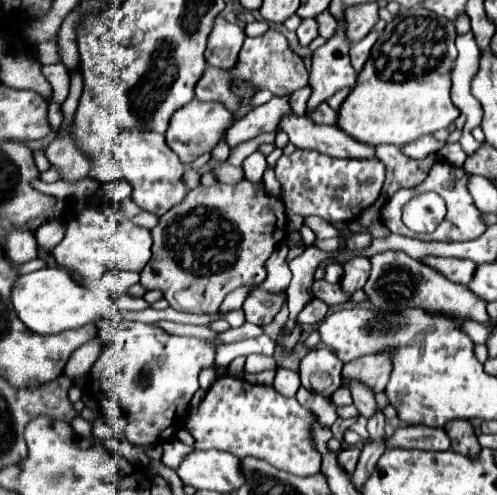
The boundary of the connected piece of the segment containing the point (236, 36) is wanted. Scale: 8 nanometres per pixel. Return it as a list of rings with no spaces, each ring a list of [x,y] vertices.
[[[217,17],[215,27],[209,35],[209,45],[205,53],[207,63],[219,69],[233,69],[245,37],[247,35],[239,25]]]

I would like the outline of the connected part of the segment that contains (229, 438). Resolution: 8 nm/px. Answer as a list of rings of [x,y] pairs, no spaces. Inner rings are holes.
[[[223,375],[205,393],[199,407],[189,415],[185,427],[195,437],[195,449],[221,449],[235,457],[259,457],[273,467],[299,477],[319,473],[321,455],[313,447],[309,427],[317,417],[301,407],[295,397],[283,397],[275,387],[251,385],[241,377]],[[253,389],[263,389],[253,397]]]

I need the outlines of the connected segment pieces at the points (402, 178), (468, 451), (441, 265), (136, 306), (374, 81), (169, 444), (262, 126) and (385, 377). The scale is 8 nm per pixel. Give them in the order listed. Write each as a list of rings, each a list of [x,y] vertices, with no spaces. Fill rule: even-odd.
[[[375,147],[375,157],[387,167],[387,179],[383,187],[385,193],[395,193],[401,187],[417,187],[421,181],[425,181],[431,165],[437,161],[435,153],[419,161],[407,159],[397,147]]]
[[[451,421],[449,425],[445,425],[447,435],[451,437],[451,449],[461,453],[461,455],[469,455],[469,457],[477,457],[481,451],[481,445],[477,443],[477,435],[471,427],[469,421]]]
[[[427,257],[427,259],[423,259],[423,263],[427,263],[429,267],[437,269],[439,273],[443,273],[449,281],[461,283],[461,285],[467,285],[473,279],[473,271],[477,269],[477,263],[473,263],[471,259]]]
[[[123,293],[121,299],[119,299],[119,309],[121,309],[121,311],[123,311],[123,309],[127,309],[127,311],[141,311],[141,309],[145,309],[145,307],[149,307],[149,305],[147,305],[147,301],[141,299],[141,297],[131,297],[131,295]]]
[[[411,7],[409,11],[401,9],[395,15],[395,19],[387,23],[385,31],[373,45],[369,61],[365,63],[363,71],[357,77],[355,89],[349,93],[349,97],[339,109],[337,125],[357,141],[369,143],[373,147],[381,143],[401,147],[423,135],[449,127],[461,115],[461,111],[451,101],[451,69],[455,59],[457,59],[455,25],[447,17],[441,17],[423,7]]]
[[[169,439],[163,443],[163,457],[161,457],[161,463],[171,467],[171,469],[177,469],[177,465],[183,461],[183,457],[187,453],[191,453],[193,449],[183,445],[179,439]]]
[[[273,97],[269,103],[249,111],[245,117],[241,117],[225,135],[227,145],[233,149],[243,141],[249,141],[261,133],[275,131],[279,125],[281,115],[293,113],[289,107],[289,97]]]
[[[387,353],[355,359],[343,367],[341,387],[349,387],[351,381],[359,381],[365,383],[373,393],[379,393],[385,389],[385,383],[389,381],[389,373],[391,373],[389,367],[391,367],[391,359]]]

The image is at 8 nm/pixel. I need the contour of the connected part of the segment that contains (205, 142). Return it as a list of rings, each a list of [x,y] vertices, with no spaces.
[[[193,99],[185,107],[181,107],[177,113],[173,113],[173,119],[165,133],[165,139],[167,139],[167,145],[177,153],[181,163],[187,165],[193,159],[197,159],[199,155],[211,153],[213,147],[219,145],[225,131],[229,129],[229,123],[231,125],[235,123],[235,115],[223,103],[209,103],[209,101],[201,103],[201,101]]]

